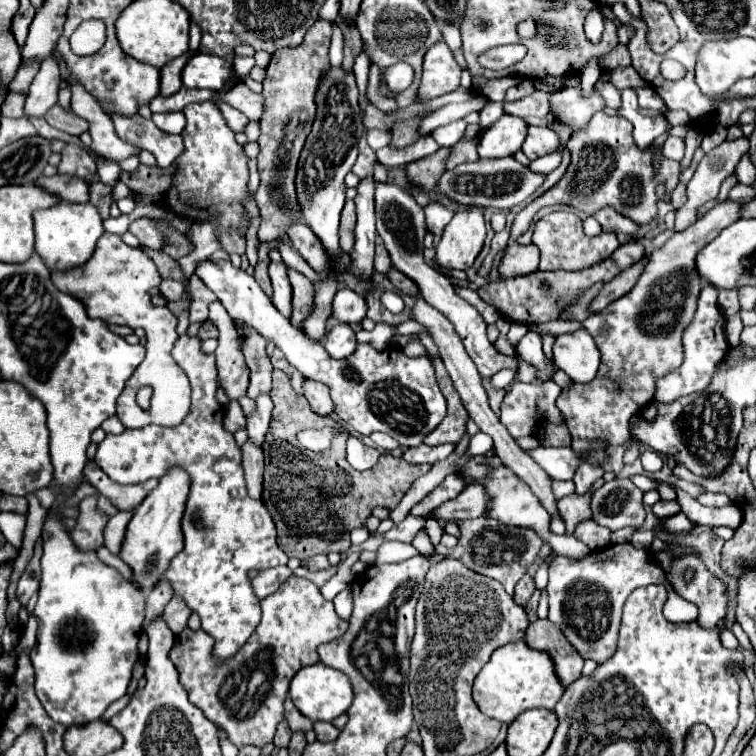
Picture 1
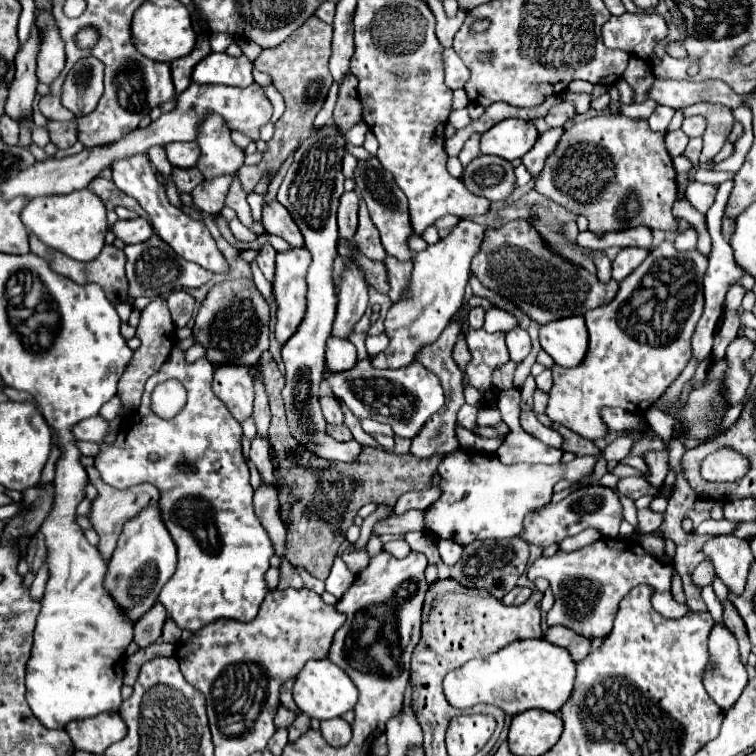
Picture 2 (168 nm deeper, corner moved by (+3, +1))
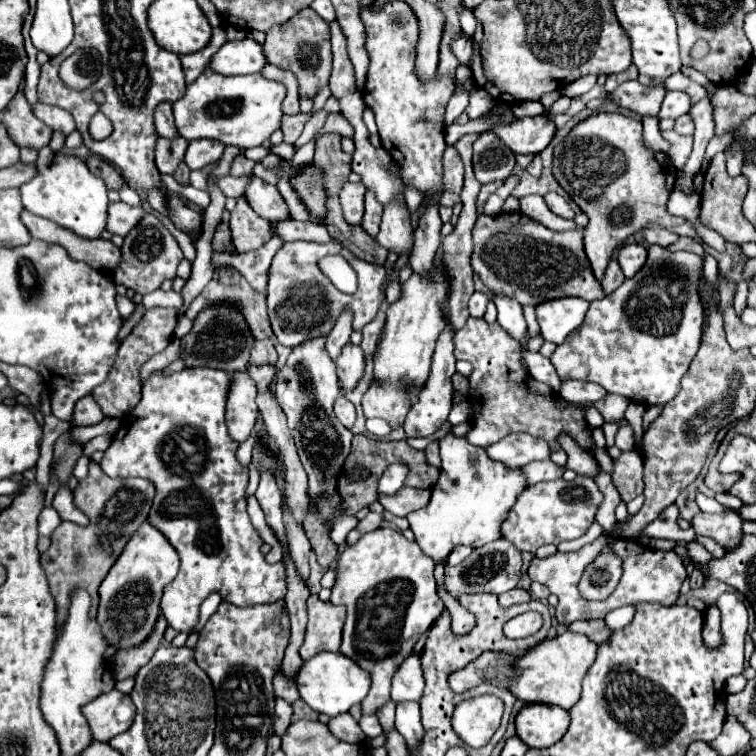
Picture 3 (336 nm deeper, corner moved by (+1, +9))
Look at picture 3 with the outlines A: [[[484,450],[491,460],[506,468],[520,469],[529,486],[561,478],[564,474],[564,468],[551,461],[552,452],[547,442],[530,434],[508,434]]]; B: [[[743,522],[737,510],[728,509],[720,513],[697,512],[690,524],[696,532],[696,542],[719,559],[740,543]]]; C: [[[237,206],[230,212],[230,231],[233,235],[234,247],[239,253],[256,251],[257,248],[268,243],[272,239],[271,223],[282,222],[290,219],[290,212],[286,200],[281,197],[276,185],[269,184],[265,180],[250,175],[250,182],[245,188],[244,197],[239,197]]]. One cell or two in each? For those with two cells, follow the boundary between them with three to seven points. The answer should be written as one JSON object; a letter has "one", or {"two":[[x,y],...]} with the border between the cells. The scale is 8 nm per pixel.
{"A":{"two":[[550,459],[533,460],[523,465],[520,469]]},"B":{"two":[[696,535],[699,533],[714,539],[727,551]]},"C":{"two":[[244,196],[248,204],[270,223]]}}

